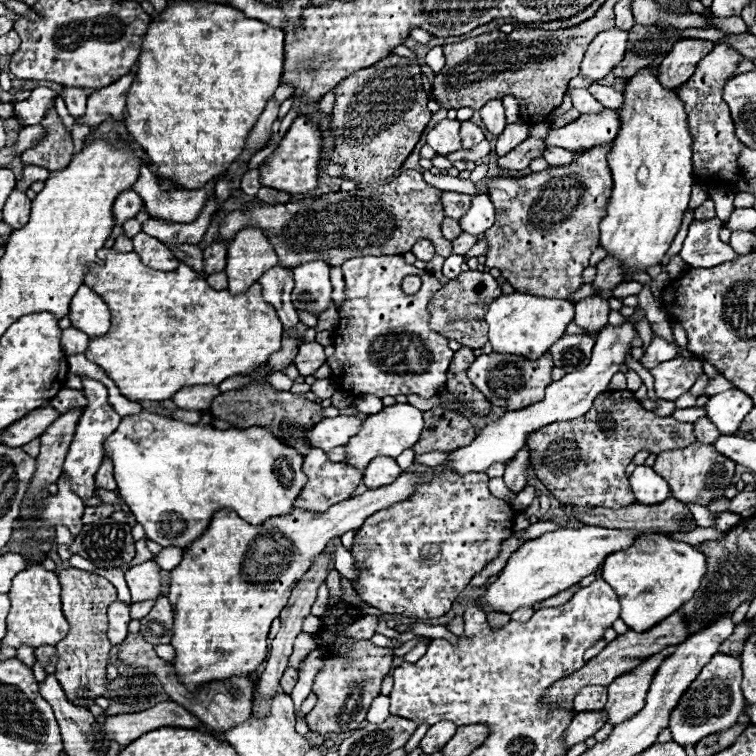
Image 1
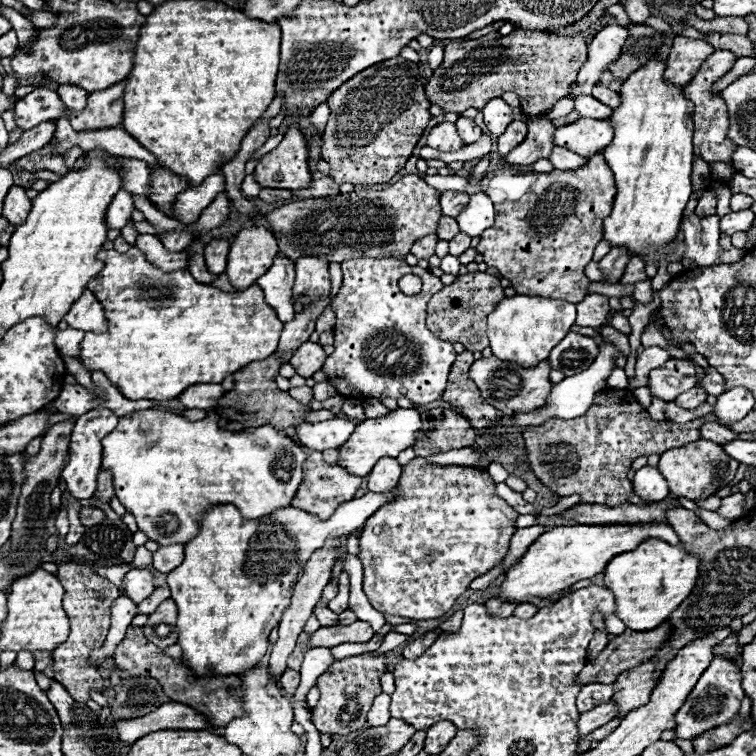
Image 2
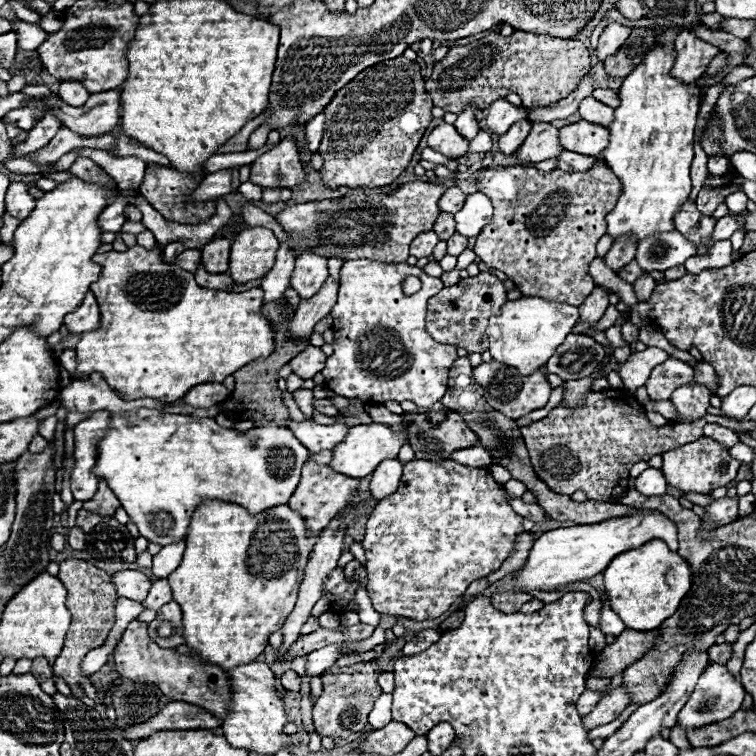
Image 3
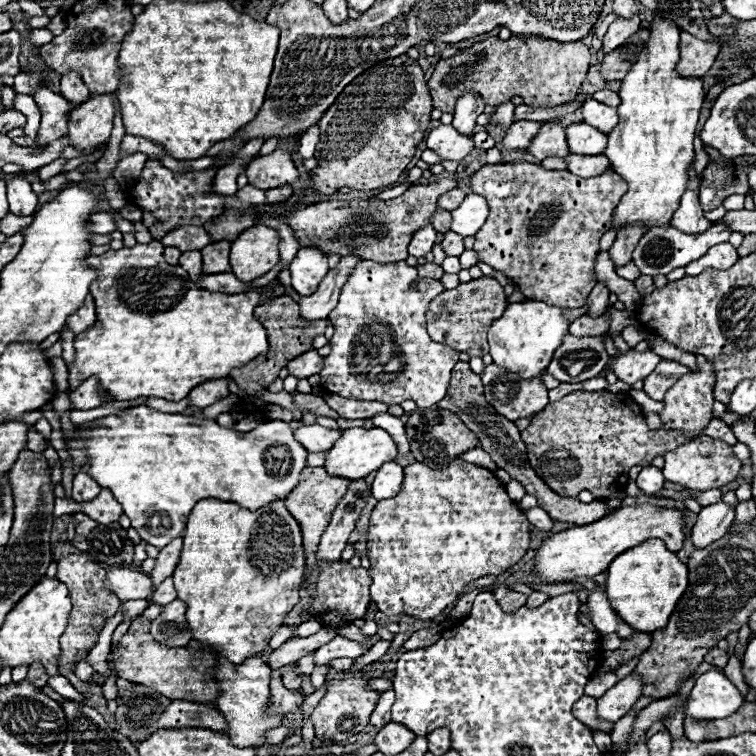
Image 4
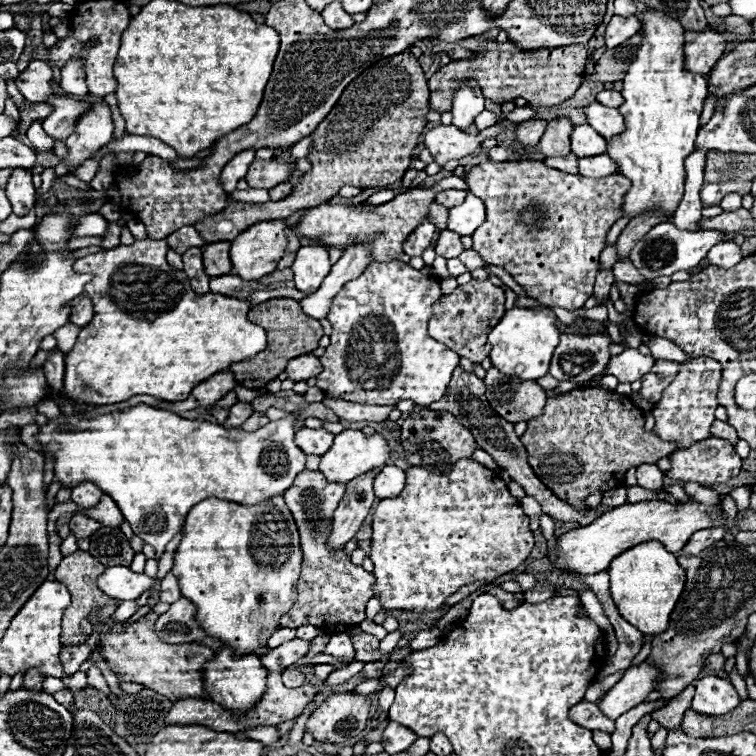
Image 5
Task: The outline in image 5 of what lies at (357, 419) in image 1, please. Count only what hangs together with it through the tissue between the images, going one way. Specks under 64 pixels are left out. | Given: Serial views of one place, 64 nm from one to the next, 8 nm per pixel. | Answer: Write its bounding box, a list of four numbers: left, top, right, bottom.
[296,428,334,456]

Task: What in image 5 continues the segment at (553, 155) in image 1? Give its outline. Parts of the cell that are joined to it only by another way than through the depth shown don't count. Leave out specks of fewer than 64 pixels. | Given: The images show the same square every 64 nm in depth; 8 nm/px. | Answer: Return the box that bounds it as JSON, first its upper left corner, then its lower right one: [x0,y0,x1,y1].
[578,154,618,178]

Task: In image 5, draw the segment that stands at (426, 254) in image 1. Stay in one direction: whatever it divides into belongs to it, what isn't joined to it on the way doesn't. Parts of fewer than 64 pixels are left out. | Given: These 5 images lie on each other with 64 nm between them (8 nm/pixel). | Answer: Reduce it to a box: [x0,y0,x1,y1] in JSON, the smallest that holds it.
[404,222,436,256]

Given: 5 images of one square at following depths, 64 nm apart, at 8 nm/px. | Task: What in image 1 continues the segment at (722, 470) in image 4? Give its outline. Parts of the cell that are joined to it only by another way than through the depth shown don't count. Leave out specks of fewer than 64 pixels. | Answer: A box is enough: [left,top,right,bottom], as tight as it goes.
[654,444,734,506]

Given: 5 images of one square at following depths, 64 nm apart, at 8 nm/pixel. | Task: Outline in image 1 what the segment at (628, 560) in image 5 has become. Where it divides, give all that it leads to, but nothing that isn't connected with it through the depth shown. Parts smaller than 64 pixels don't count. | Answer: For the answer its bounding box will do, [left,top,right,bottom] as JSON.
[602,532,706,632]

